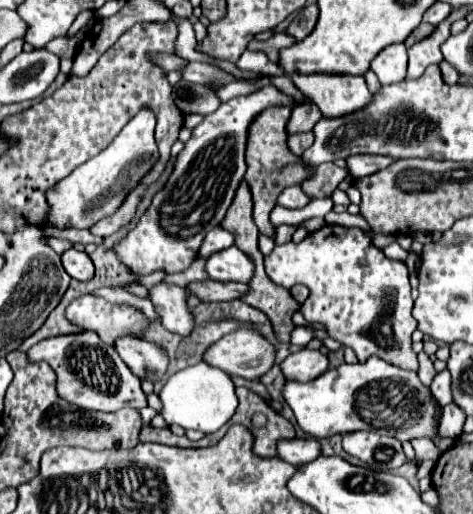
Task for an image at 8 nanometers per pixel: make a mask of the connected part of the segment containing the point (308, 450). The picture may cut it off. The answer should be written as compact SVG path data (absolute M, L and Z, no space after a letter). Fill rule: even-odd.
M290 438L278 442L278 458L296 466L314 460L320 454L320 444L316 438Z

